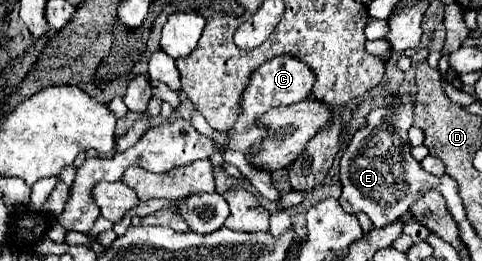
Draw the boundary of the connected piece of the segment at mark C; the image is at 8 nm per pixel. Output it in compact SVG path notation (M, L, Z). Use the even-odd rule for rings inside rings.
M277 56L277 58L261 64L249 78L249 84L245 86L245 90L239 98L239 116L237 116L233 128L227 132L229 140L223 144L223 148L251 152L253 156L257 152L261 152L261 142L267 136L267 130L263 124L259 124L259 118L263 118L265 112L269 112L271 108L277 108L281 104L301 102L305 96L311 94L313 86L315 86L313 70L295 56Z

